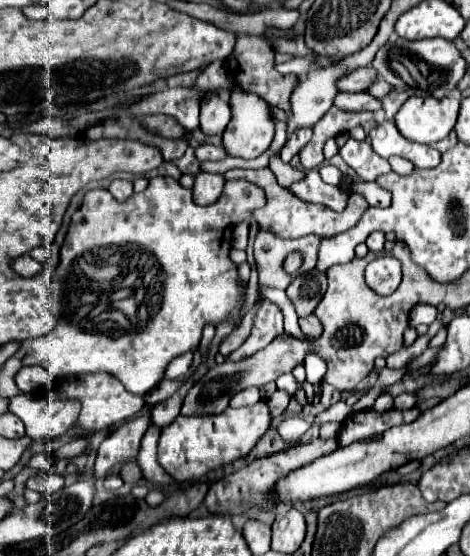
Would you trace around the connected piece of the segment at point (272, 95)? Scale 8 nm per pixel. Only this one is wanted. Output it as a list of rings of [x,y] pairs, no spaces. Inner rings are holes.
[[[239,37],[237,45],[233,49],[233,53],[225,59],[227,67],[231,71],[233,81],[251,93],[261,95],[269,105],[283,109],[287,115],[291,115],[291,105],[289,105],[289,97],[293,93],[293,89],[297,87],[299,79],[297,75],[281,75],[275,69],[275,49],[271,45],[267,45],[261,37]]]

